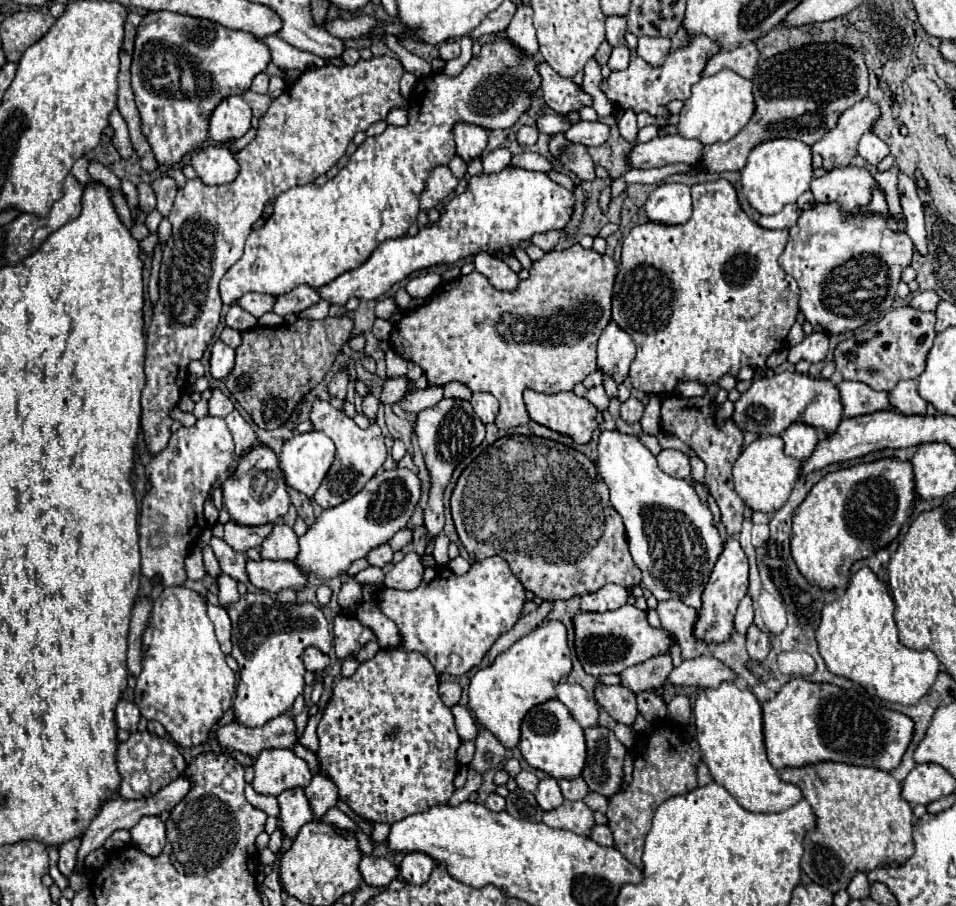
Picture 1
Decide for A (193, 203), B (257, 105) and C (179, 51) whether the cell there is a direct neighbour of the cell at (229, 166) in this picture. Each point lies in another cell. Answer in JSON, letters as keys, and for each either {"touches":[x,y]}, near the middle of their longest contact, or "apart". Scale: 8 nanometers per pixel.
{"A":{"touches":[223,183]},"B":"apart","C":{"touches":[195,151]}}

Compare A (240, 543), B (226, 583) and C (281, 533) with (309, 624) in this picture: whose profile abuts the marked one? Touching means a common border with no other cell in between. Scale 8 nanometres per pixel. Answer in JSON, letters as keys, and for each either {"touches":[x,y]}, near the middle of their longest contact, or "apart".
{"A":"apart","B":{"touches":[232,603]},"C":"apart"}

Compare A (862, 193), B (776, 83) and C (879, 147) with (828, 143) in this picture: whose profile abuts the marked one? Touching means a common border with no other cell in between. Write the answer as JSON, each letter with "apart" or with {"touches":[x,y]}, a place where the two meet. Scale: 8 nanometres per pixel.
{"A":{"touches":[838,167]},"B":{"touches":[838,121]},"C":{"touches":[860,138]}}

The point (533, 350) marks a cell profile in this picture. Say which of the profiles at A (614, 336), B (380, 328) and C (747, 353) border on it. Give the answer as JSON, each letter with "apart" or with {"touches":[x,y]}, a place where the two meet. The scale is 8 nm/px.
{"A":{"touches":[597,343]},"B":{"touches":[390,331]},"C":{"touches":[611,291]}}

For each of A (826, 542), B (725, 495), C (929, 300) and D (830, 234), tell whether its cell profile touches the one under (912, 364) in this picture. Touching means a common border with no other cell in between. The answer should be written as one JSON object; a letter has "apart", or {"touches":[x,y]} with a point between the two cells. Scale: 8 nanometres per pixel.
{"A":"apart","B":"apart","C":{"touches":[921,309]},"D":{"touches":[883,315]}}

